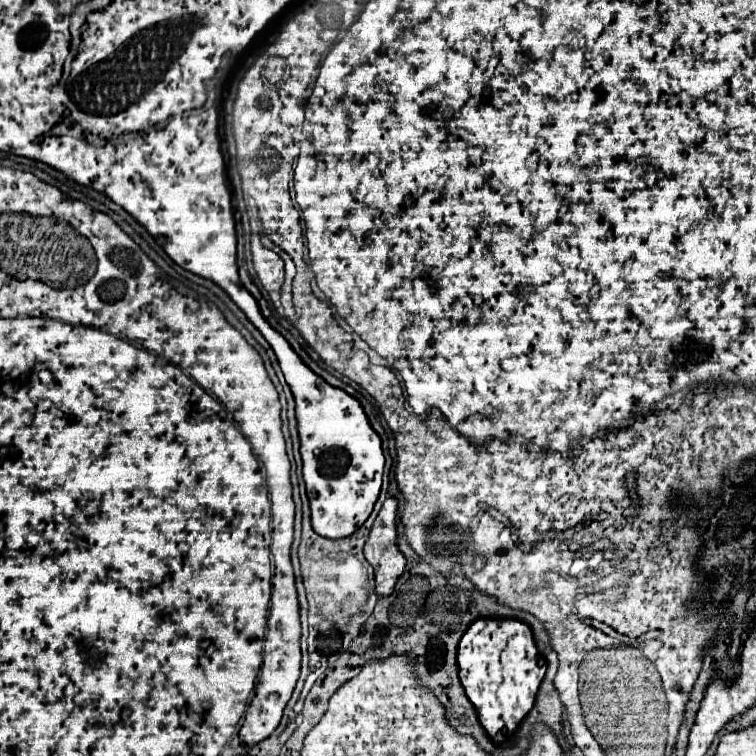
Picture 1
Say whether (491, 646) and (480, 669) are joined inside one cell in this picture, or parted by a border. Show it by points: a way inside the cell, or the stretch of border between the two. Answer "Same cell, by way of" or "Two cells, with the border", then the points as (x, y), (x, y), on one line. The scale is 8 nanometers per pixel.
Same cell, by way of (477, 663)

